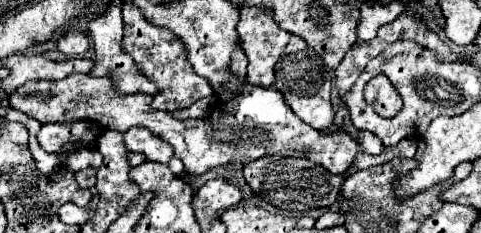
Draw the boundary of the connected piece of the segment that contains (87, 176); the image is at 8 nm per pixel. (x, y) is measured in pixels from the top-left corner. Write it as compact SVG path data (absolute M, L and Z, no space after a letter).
M83 168L75 174L75 178L77 178L77 182L85 182L85 188L93 190L93 194L95 194L97 192L95 190L95 174L97 174L95 168Z

